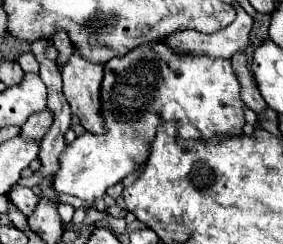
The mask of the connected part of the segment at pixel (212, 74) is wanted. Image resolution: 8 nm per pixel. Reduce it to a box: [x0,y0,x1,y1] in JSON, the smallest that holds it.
[54,39,244,207]

